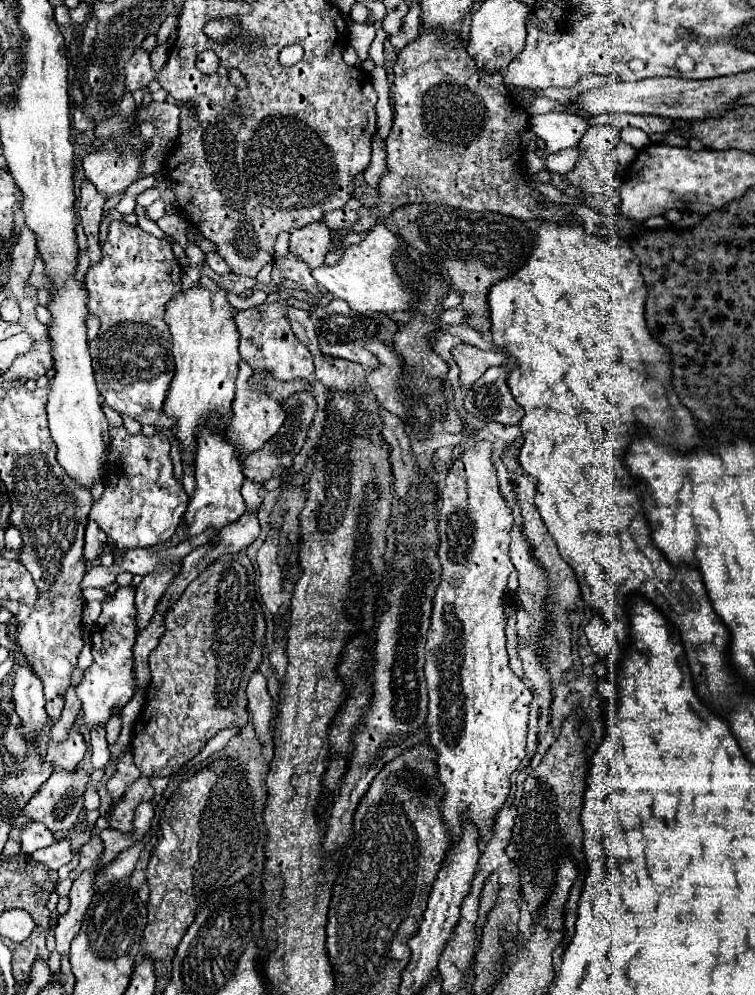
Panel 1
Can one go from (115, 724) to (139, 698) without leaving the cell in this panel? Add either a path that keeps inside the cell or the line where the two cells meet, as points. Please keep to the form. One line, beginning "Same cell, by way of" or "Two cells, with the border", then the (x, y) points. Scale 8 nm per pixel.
Two cells, with the border (108, 746), (114, 746), (117, 743), (117, 740), (119, 739), (122, 728), (120, 714)

